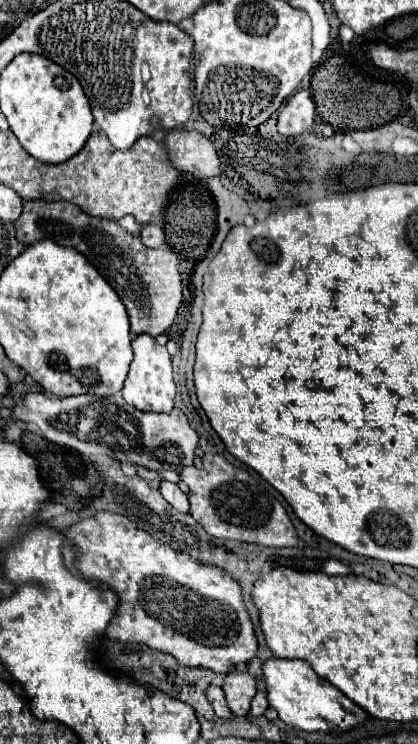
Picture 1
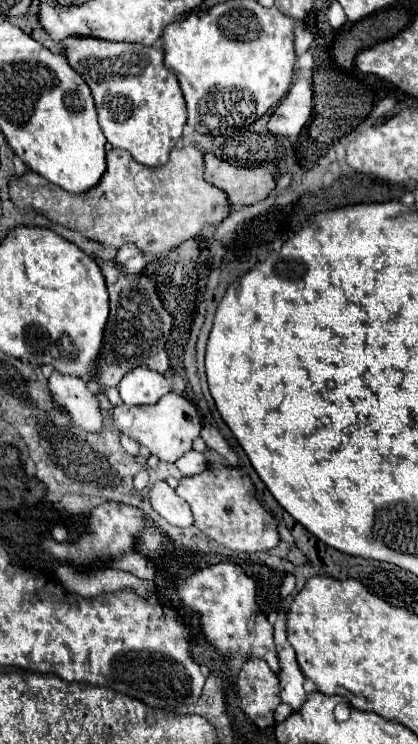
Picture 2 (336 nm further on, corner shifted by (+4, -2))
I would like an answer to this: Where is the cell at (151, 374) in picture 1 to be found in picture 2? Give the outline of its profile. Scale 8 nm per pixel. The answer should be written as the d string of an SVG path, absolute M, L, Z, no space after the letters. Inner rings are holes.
M140 366L122 378L118 390L124 404L140 406L154 404L156 400L160 400L160 396L170 390L170 384L162 374L150 370L148 366Z

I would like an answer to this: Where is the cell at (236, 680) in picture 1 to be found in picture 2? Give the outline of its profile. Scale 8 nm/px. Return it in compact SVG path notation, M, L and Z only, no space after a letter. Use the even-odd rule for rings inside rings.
M250 658L238 674L240 708L258 726L268 728L274 724L274 710L280 704L278 676L270 670L266 660Z

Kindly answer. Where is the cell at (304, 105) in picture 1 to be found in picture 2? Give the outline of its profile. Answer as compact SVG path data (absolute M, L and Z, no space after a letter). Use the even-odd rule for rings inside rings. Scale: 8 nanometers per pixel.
M296 78L290 92L282 98L268 120L268 130L280 136L298 136L310 120L312 110L312 82L308 78Z

